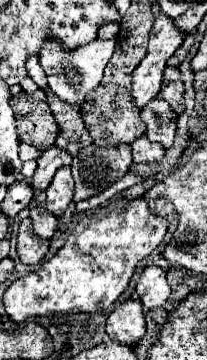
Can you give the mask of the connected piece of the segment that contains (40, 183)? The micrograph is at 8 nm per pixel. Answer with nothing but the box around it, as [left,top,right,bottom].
[31,145,71,193]

